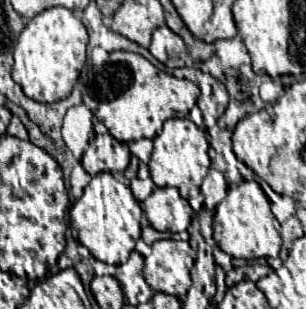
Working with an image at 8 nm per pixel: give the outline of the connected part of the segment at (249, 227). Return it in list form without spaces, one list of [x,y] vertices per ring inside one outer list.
[[[242,182],[236,186],[228,188],[226,198],[216,206],[214,212],[214,240],[232,258],[244,258],[244,260],[254,260],[262,256],[276,258],[280,252],[282,240],[278,240],[278,230],[276,230],[276,218],[270,210],[270,200],[260,188],[258,182]]]

